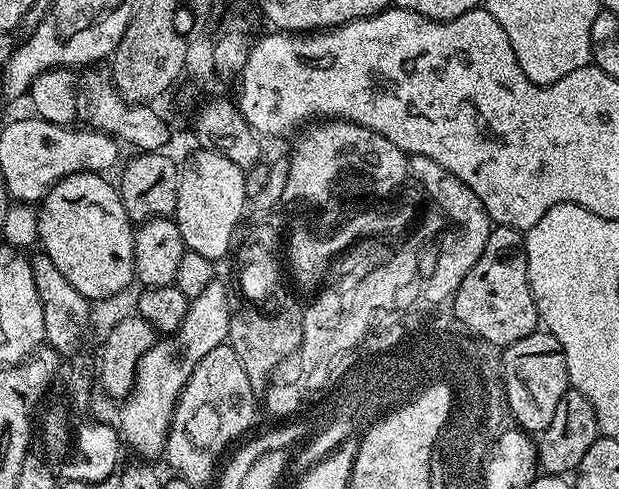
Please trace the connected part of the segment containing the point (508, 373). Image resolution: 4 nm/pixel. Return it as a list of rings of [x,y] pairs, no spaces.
[[[539,329],[528,337],[520,337],[502,351],[502,380],[506,389],[506,407],[514,414],[519,428],[527,433],[540,433],[556,414],[560,397],[570,387],[566,358],[560,341],[550,331]]]

